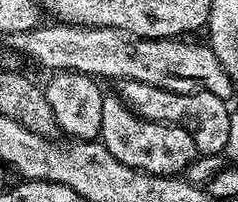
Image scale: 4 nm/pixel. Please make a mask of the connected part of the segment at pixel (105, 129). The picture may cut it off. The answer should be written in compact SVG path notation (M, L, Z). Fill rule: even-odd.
M117 93L104 94L104 114L103 120L100 121L100 142L106 146L108 153L112 153L112 157L116 157L116 161L137 171L143 171L146 175L181 176L186 167L192 165L199 156L196 141L183 127L173 127L170 123L157 123L140 118L135 111L131 111L127 107L122 96Z

